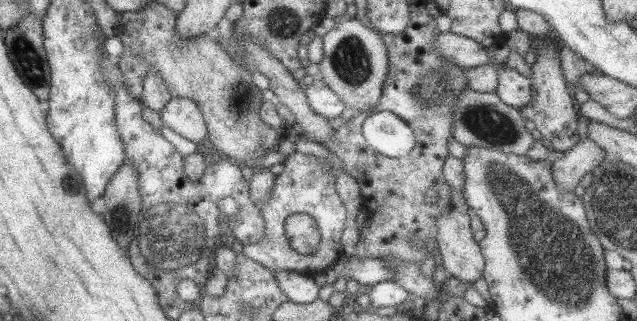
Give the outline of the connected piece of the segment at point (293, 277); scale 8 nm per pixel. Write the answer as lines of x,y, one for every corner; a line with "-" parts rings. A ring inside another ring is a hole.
276,270
272,275
287,300
307,304
317,299
319,286
310,276
288,270

